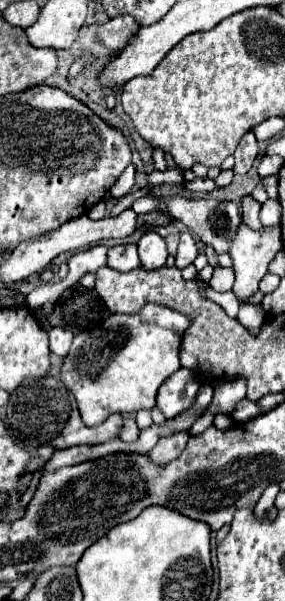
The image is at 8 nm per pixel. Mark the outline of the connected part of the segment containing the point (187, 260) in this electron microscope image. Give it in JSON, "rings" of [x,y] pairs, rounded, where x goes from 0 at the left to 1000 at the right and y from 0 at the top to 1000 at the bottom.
{"rings":[[[639,388],[632,404],[625,404],[625,421],[618,421],[618,444],[646,448],[646,444],[674,441],[688,424],[695,424],[695,414],[688,414],[681,394],[667,388]]]}

